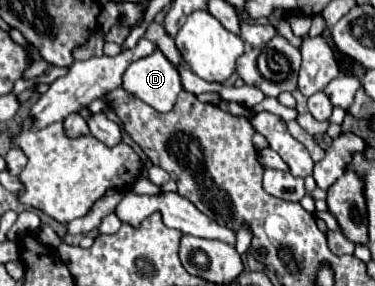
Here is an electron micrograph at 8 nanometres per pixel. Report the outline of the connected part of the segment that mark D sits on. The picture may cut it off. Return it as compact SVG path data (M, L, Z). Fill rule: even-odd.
M156 50L126 68L122 88L158 112L170 112L182 92L182 82L174 64Z

